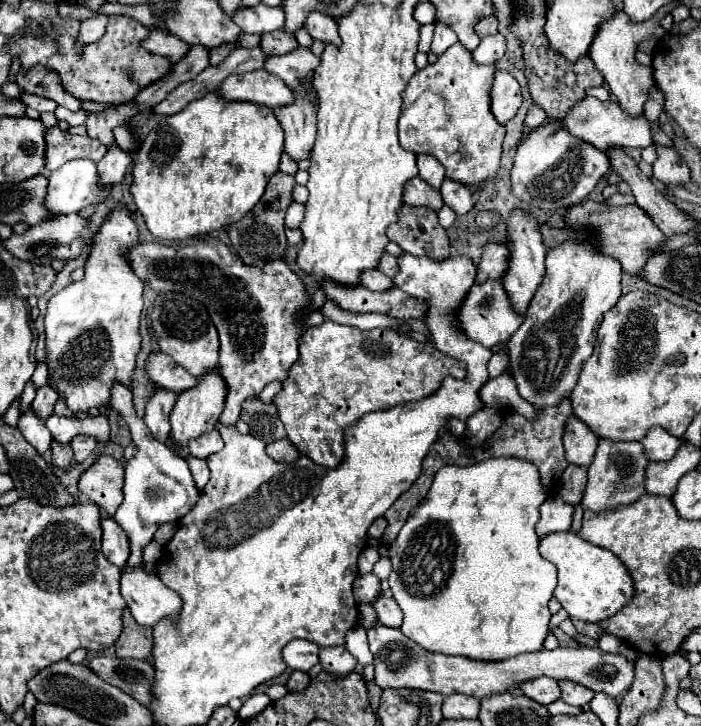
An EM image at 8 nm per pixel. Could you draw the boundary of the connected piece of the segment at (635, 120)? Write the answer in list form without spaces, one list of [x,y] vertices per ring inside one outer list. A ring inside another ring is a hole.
[[[585,98],[583,102],[577,104],[577,108],[573,108],[563,120],[561,120],[567,128],[571,128],[571,134],[583,138],[585,142],[595,144],[599,150],[607,150],[611,144],[613,146],[621,146],[621,148],[647,148],[653,144],[653,130],[655,126],[647,120],[645,114],[641,116],[631,116],[627,112],[623,112],[623,108],[615,102],[599,102],[597,98]]]

